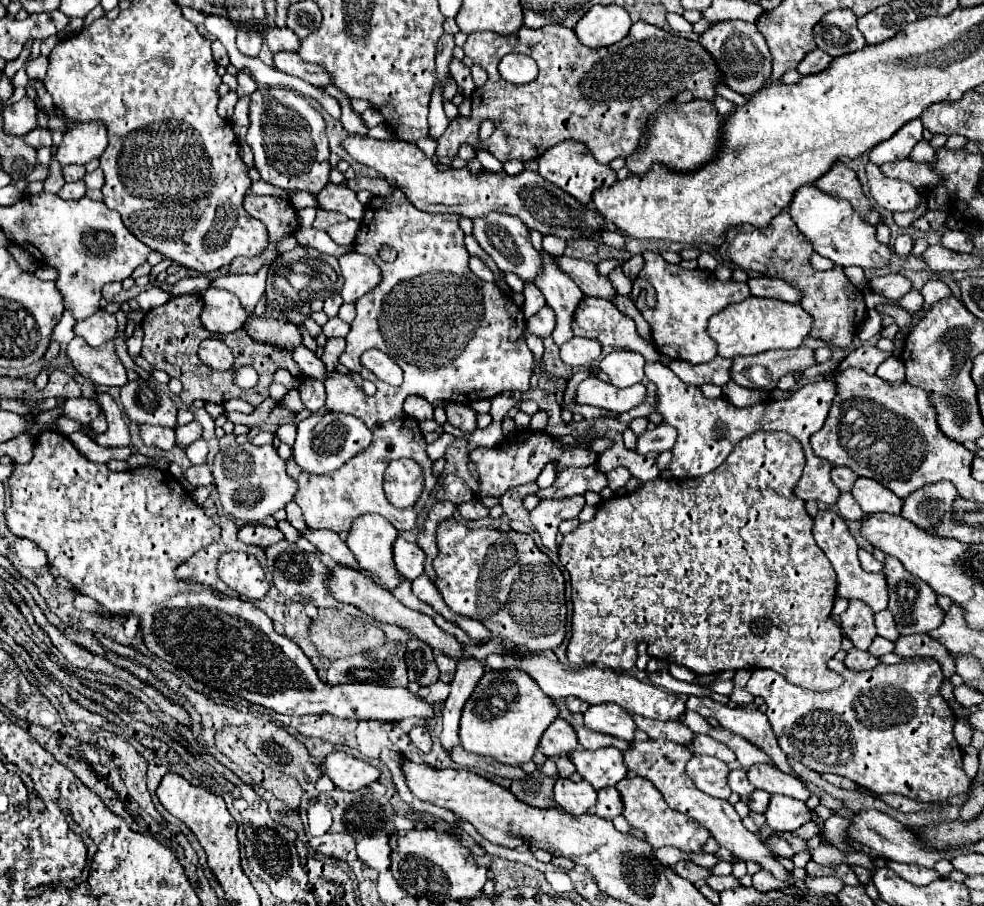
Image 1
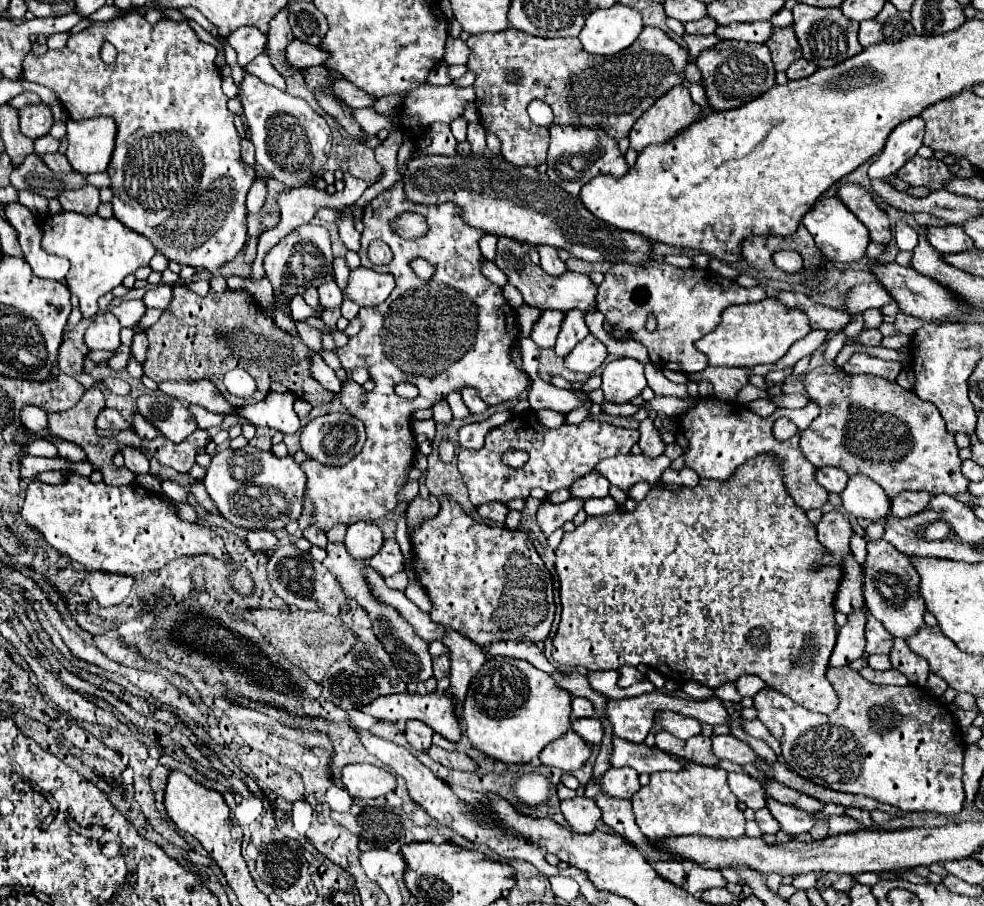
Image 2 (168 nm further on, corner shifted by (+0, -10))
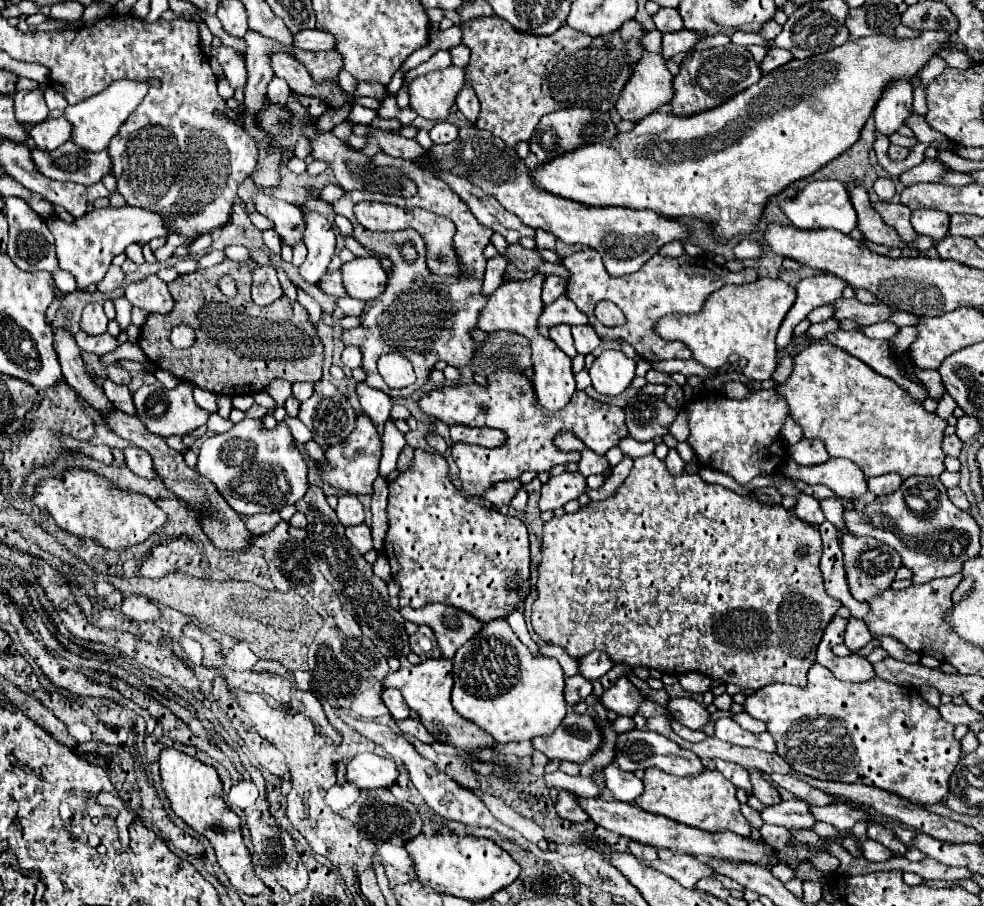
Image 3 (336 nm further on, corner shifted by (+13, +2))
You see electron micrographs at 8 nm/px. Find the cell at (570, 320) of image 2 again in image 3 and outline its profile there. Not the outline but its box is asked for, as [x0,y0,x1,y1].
[550,325,576,357]

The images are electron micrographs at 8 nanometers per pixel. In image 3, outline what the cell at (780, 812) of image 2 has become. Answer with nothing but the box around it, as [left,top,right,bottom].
[750,771,782,805]

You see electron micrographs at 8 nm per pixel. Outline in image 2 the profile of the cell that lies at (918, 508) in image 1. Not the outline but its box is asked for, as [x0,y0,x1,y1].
[891,491,933,517]

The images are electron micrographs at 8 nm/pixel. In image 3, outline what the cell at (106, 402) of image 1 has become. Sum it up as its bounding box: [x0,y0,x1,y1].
[124,447,158,479]

